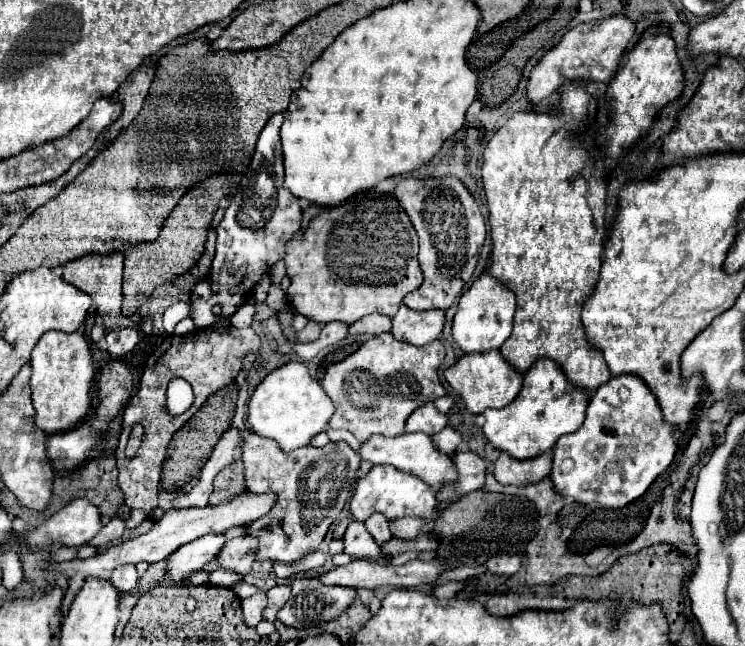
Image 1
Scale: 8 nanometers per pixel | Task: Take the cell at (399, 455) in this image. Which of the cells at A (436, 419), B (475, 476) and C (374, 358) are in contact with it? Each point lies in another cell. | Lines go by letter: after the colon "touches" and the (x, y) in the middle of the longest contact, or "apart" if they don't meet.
A: touches (420, 432)
B: touches (457, 473)
C: touches (383, 435)

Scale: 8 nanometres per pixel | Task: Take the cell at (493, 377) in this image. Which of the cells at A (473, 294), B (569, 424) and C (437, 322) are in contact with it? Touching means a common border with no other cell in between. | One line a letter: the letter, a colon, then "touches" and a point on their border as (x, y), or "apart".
A: touches (481, 351)
B: touches (508, 403)
C: apart

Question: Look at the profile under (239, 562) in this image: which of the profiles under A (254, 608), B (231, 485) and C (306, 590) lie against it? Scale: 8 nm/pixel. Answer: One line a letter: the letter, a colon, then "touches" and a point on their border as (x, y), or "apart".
A: apart
B: apart
C: apart

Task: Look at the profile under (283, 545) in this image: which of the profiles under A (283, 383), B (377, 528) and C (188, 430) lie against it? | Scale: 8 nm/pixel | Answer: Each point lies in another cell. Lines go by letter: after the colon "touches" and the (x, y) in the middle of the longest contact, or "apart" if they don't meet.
A: touches (278, 443)
B: apart
C: touches (233, 416)

